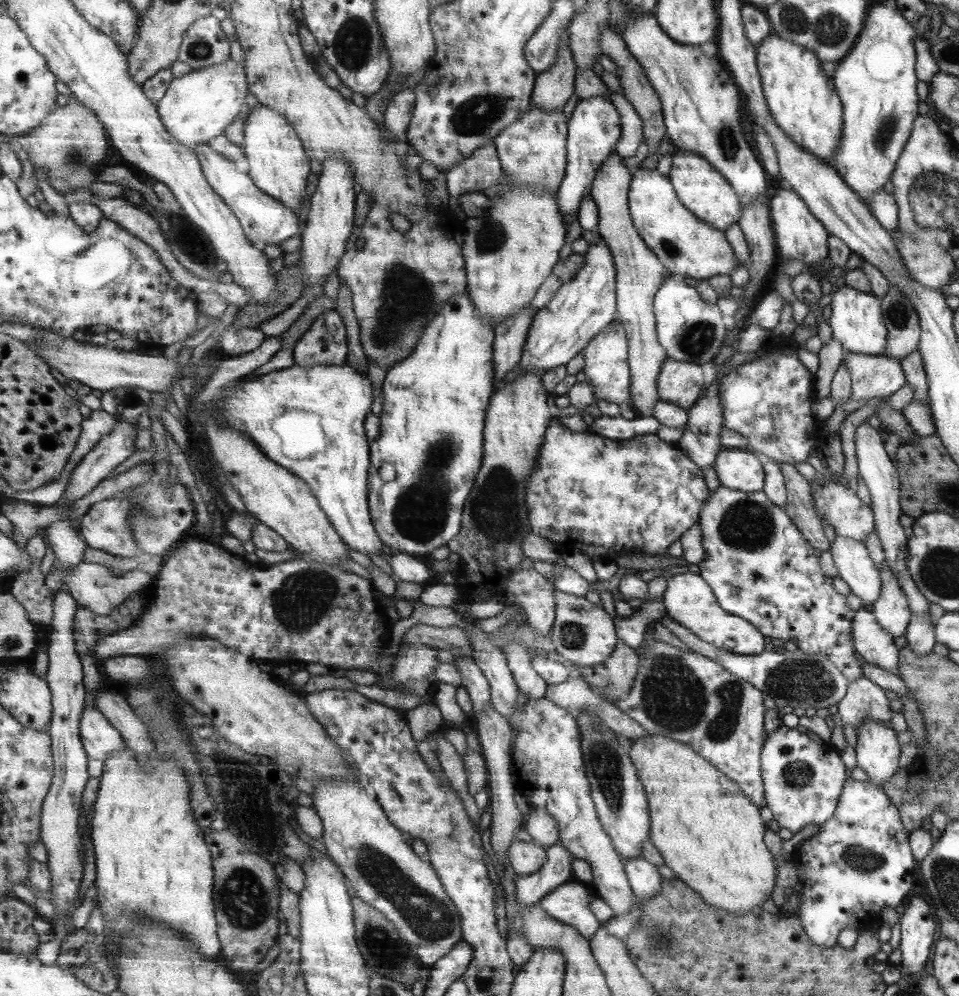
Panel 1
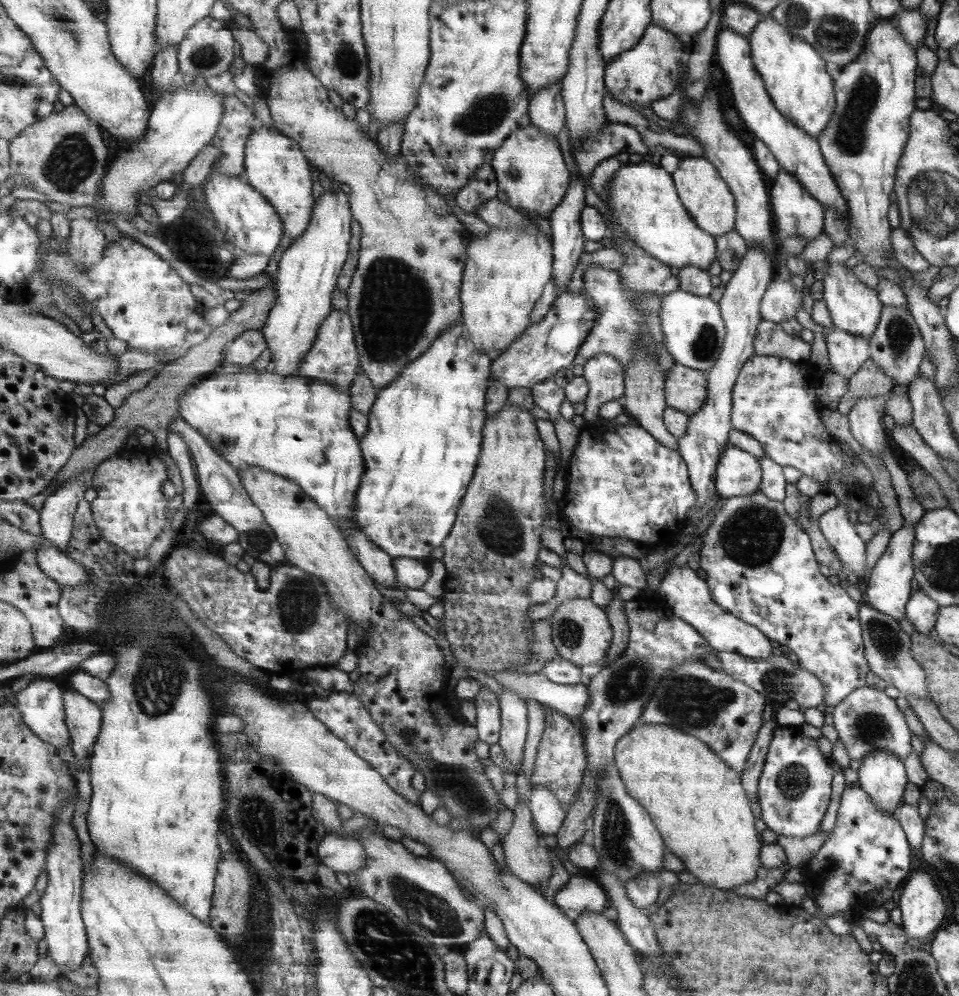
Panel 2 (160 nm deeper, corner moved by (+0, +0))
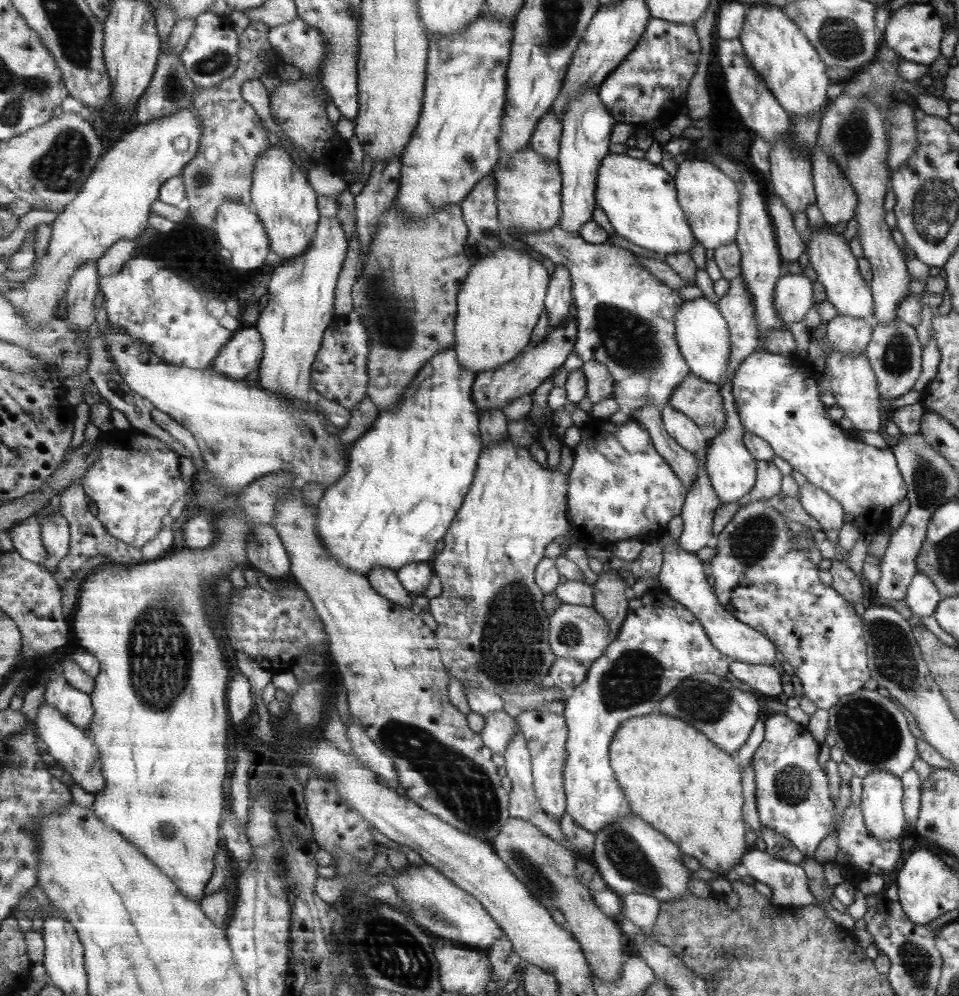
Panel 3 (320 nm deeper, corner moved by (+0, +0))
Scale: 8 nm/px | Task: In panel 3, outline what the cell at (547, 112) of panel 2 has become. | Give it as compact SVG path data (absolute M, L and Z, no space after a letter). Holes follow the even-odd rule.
M549 110L534 128L529 147L535 149L544 160L556 164L559 158L561 131L560 118Z

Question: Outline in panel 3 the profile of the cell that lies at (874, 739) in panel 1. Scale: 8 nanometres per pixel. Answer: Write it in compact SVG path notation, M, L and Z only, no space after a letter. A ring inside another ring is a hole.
M874 770L862 778L860 811L869 833L877 840L896 840L903 830L903 785L891 772Z

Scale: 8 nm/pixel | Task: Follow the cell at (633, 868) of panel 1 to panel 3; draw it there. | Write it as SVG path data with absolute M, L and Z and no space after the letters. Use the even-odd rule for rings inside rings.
M633 894L621 897L622 916L641 930L648 931L654 925L658 915L660 901L645 894Z

